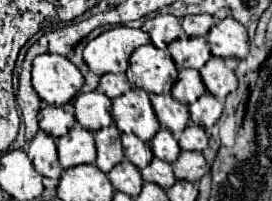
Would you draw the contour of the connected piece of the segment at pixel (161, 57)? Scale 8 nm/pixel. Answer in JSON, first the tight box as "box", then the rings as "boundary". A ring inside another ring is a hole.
{"box":[127,44,177,94],"boundary":[[[153,44],[137,48],[129,58],[127,80],[149,94],[169,94],[177,80],[177,68],[165,50]]]}

